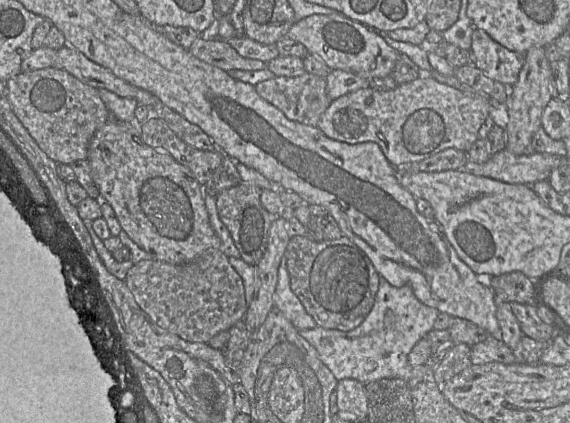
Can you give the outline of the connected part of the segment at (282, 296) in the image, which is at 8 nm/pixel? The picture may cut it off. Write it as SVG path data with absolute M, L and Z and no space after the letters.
M286 251L278 268L278 280L273 294L274 308L279 310L298 330L310 330L317 327L300 300L290 288L290 277L286 265Z

